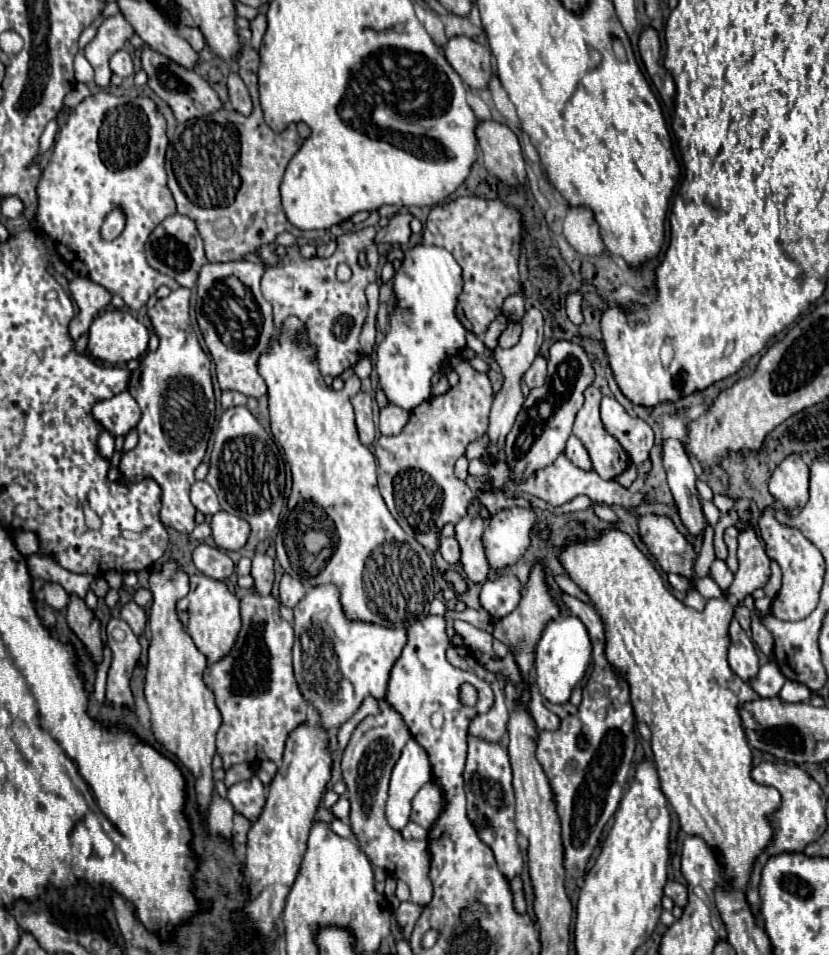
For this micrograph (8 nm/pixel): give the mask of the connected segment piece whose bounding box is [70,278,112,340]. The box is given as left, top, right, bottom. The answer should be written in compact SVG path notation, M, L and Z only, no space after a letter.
M74 278L70 282L70 292L80 308L80 316L76 316L70 324L70 336L78 340L84 332L88 332L96 314L110 304L112 296L90 278Z

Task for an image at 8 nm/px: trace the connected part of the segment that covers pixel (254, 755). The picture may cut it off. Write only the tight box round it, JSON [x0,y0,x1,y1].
[206,592,308,770]

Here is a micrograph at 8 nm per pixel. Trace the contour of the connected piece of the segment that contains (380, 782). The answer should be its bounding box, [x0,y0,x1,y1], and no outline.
[342,698,434,906]

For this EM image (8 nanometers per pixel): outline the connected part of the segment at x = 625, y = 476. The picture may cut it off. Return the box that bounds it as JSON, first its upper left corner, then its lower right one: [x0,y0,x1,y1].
[614,464,638,488]

